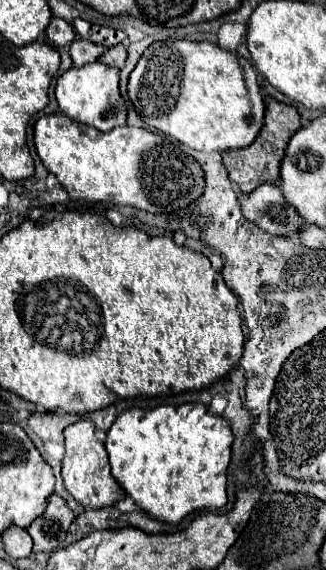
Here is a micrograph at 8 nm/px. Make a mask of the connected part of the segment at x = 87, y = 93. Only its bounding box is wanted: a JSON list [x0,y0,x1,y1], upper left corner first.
[56,63,126,131]

